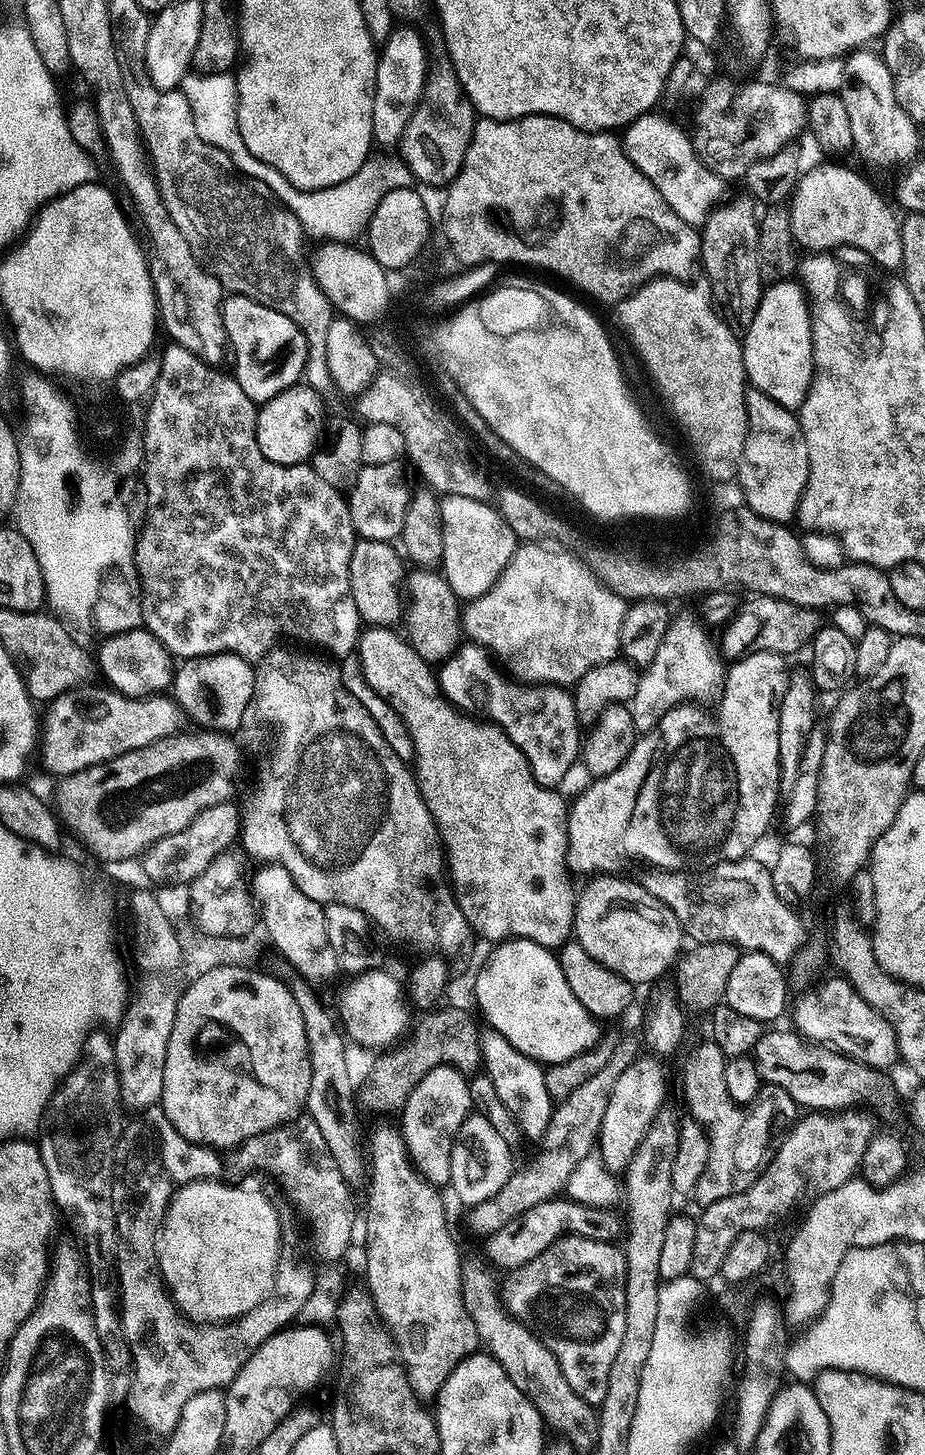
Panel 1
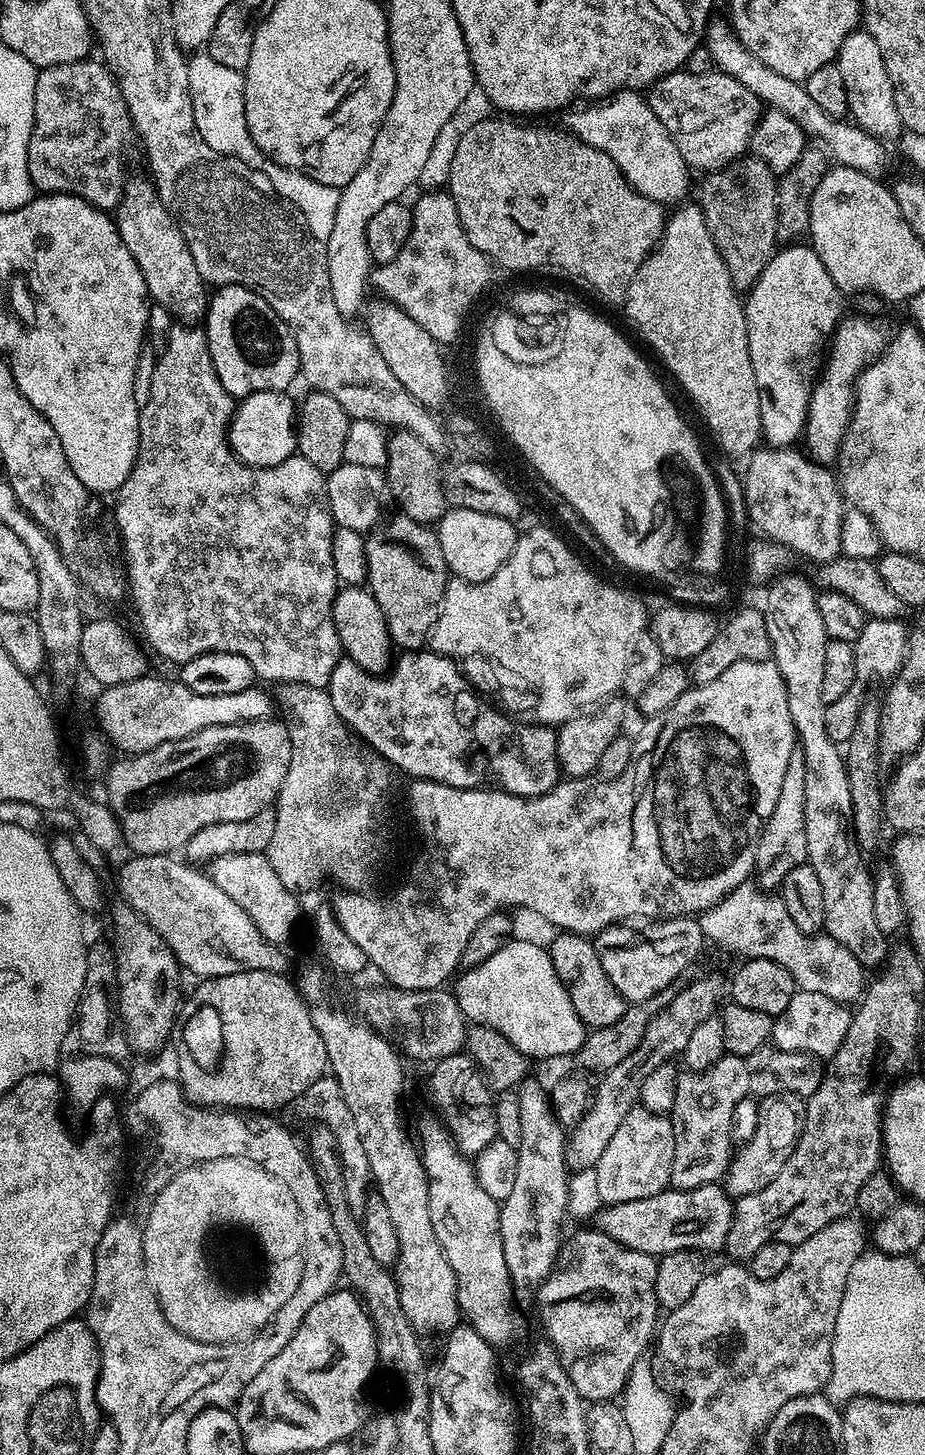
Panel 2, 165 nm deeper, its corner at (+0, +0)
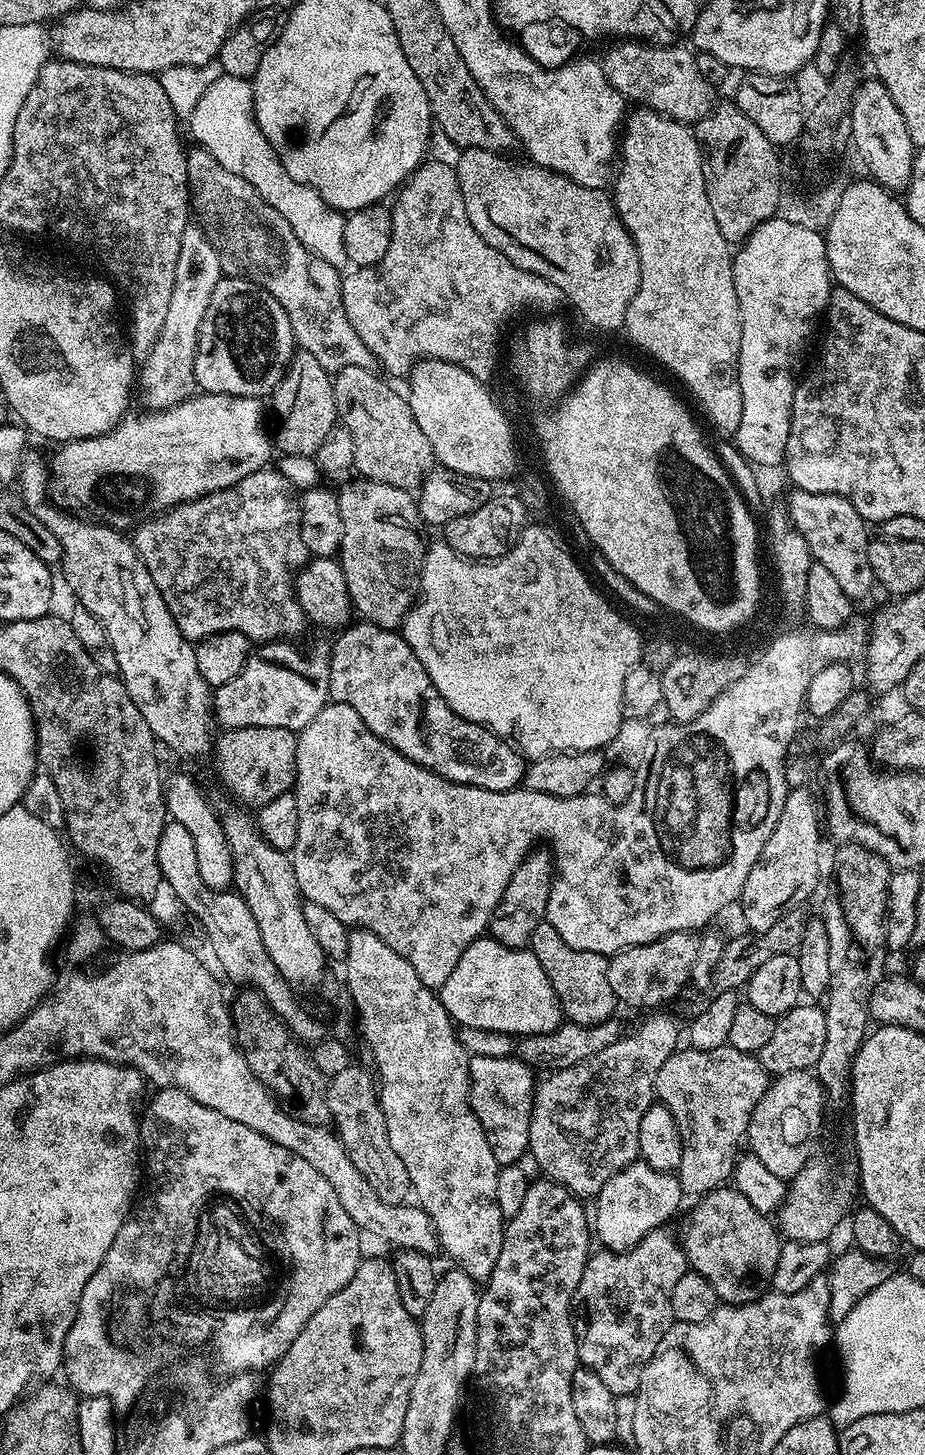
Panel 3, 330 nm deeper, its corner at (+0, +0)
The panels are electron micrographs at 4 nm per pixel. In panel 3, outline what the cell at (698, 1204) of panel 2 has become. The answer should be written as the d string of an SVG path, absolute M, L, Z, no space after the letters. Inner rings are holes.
M721 1186L699 1197L693 1203L696 1205L693 1206L692 1213L688 1216L688 1225L684 1228L684 1236L682 1232L682 1243L684 1245L684 1253L688 1259L689 1269L702 1274L702 1278L706 1278L706 1282L710 1282L710 1286L714 1286L714 1294L717 1301L726 1304L749 1304L752 1300L757 1300L760 1296L763 1296L769 1287L774 1274L774 1266L778 1264L782 1236L779 1231L773 1230L764 1245L748 1244L744 1248L743 1242L740 1240L736 1240L732 1244L732 1235L740 1236L743 1232L752 1240L758 1239L764 1232L765 1220L765 1217L760 1214L749 1215L747 1211L744 1211L745 1213L732 1212L732 1196L734 1200L734 1192L731 1187Z

